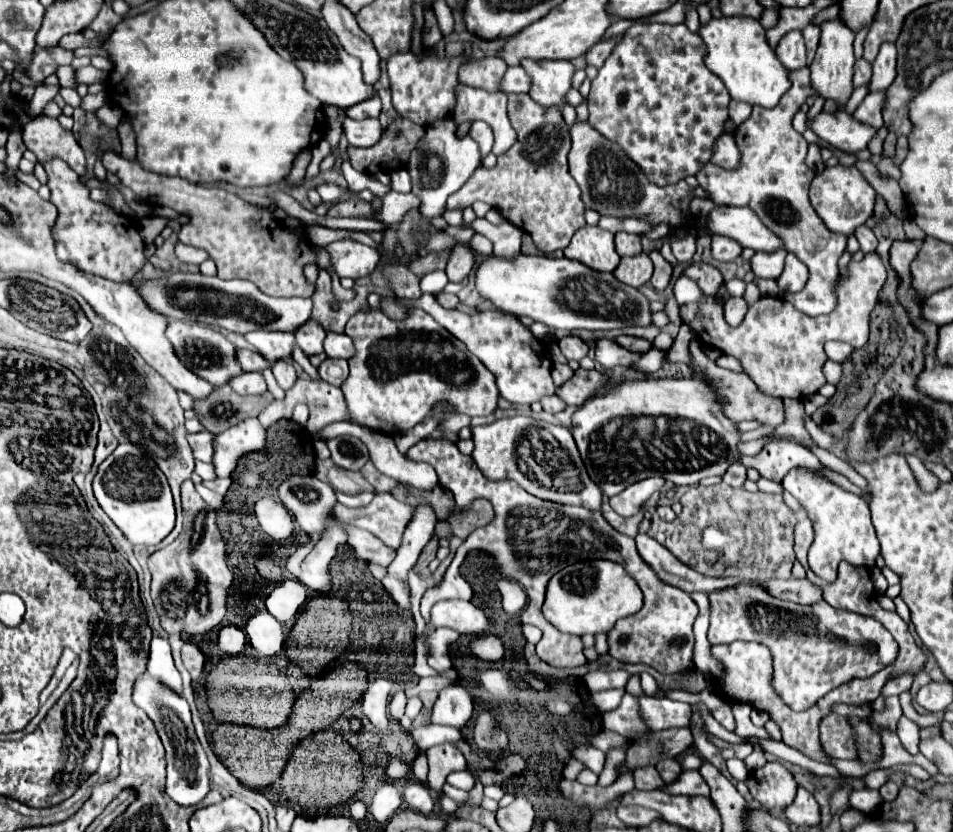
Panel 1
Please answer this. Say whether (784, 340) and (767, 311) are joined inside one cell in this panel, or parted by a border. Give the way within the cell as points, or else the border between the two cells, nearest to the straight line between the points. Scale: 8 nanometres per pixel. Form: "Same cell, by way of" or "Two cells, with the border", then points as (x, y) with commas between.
Same cell, by way of (773, 327)

